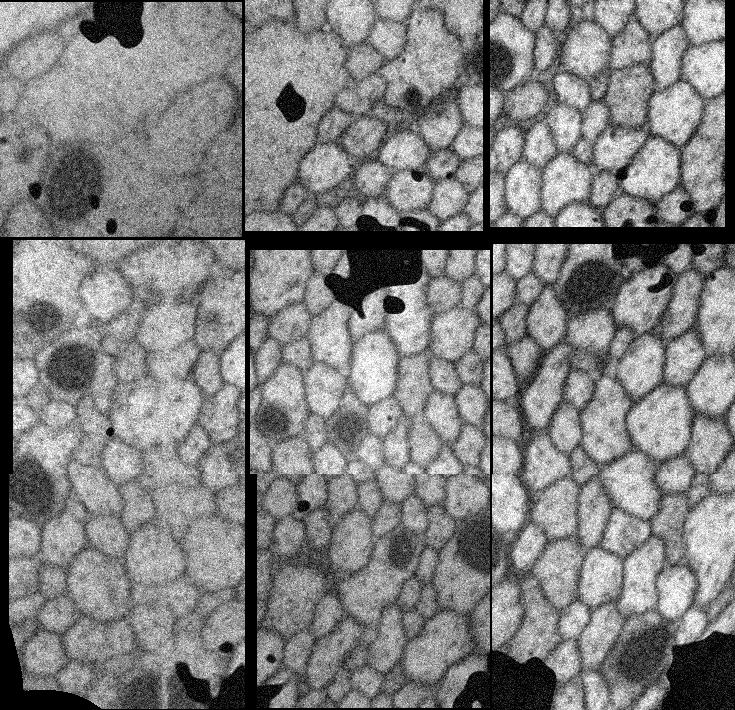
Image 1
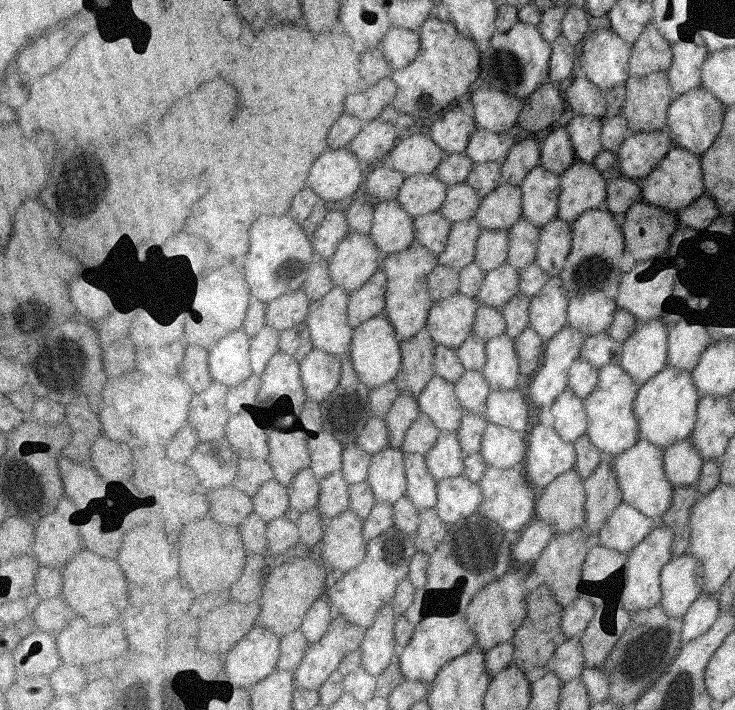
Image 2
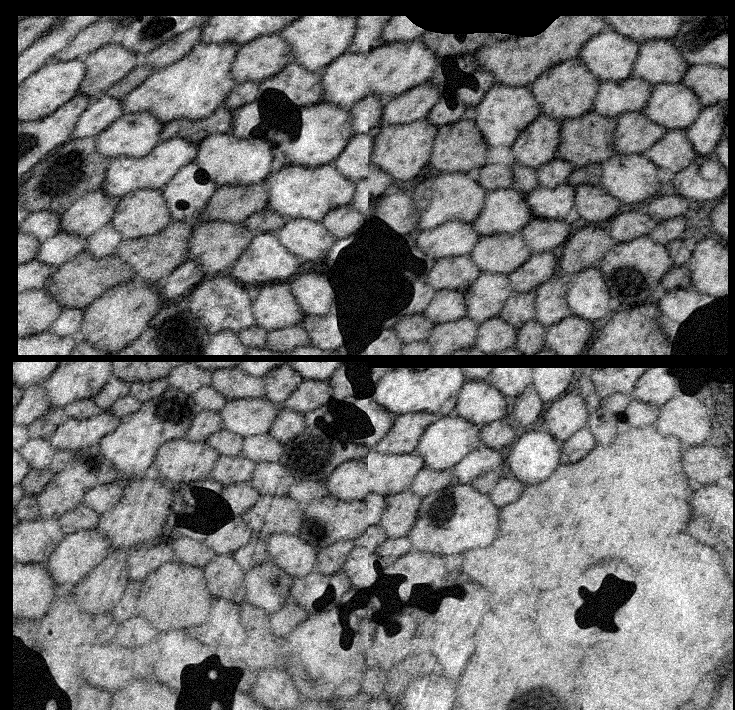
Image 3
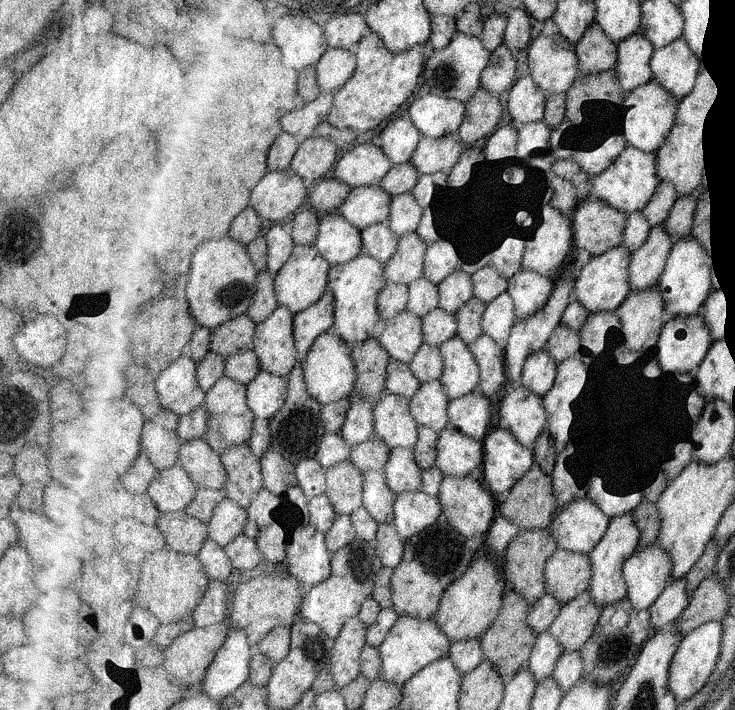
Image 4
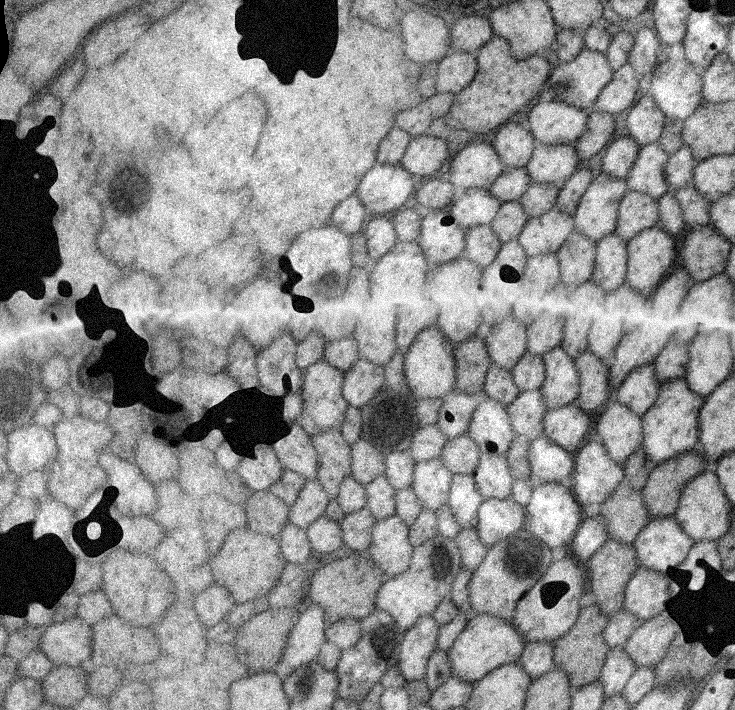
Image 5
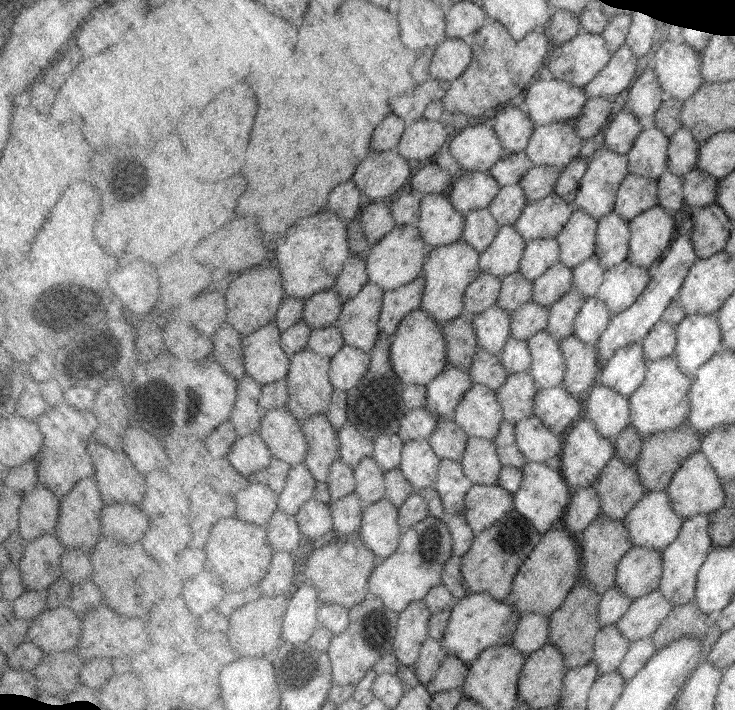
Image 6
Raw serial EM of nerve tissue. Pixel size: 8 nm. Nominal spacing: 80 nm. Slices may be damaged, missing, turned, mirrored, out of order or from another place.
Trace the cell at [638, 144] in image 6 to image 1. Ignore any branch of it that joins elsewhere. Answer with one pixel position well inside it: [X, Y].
[566, 121]

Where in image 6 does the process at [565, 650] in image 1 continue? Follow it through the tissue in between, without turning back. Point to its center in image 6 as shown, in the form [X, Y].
[612, 645]

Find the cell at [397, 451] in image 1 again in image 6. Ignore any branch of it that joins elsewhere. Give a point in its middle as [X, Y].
[445, 394]

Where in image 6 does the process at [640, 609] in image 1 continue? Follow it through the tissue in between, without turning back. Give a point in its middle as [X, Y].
[683, 559]

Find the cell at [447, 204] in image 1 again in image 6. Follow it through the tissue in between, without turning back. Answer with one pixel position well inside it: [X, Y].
[511, 201]

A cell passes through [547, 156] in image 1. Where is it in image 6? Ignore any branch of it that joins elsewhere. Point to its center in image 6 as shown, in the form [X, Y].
[623, 132]

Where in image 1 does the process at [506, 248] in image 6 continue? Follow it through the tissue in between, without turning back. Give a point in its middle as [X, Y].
[461, 266]

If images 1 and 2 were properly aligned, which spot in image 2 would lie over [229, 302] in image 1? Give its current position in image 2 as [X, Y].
[216, 299]

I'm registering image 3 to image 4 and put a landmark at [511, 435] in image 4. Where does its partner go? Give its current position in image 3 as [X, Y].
[290, 249]

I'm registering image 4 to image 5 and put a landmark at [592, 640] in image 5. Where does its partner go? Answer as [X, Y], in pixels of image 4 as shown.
[524, 622]

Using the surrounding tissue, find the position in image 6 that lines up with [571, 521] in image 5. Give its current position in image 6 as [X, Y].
[556, 504]

